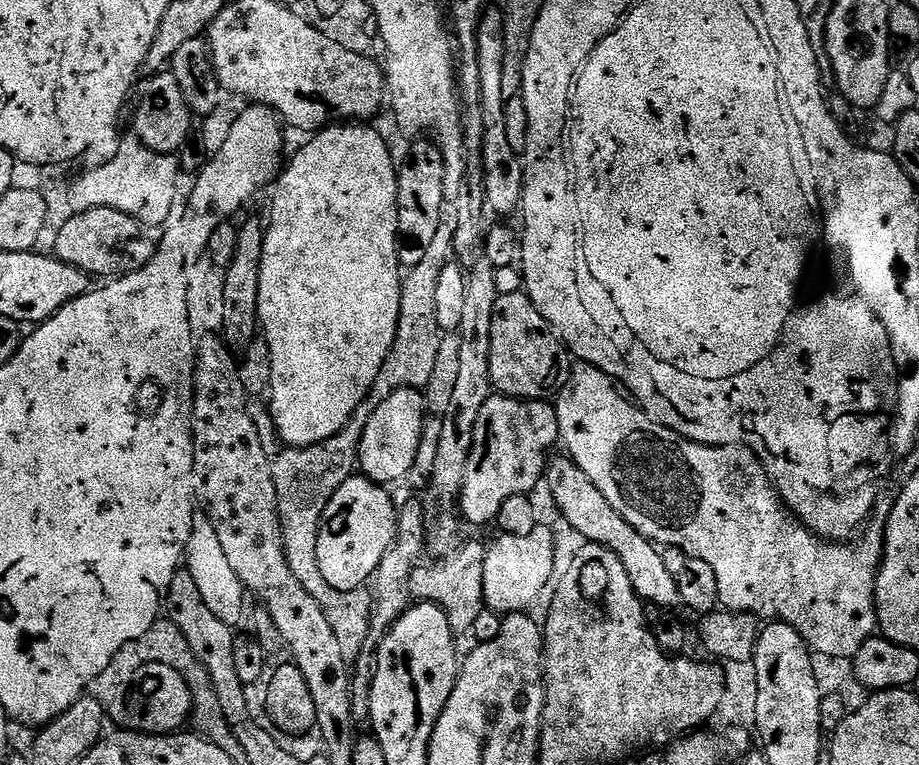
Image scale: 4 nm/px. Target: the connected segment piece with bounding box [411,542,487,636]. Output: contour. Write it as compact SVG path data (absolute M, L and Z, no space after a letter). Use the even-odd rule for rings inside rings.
M480 542L466 544L443 559L440 566L426 569L422 574L422 584L418 580L411 583L413 595L427 603L438 604L447 614L453 633L460 636L471 630L486 608L483 588L487 545Z

